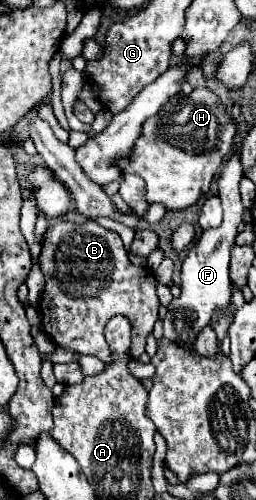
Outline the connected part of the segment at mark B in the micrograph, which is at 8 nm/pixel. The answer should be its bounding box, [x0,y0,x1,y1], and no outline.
[39,218,159,364]

